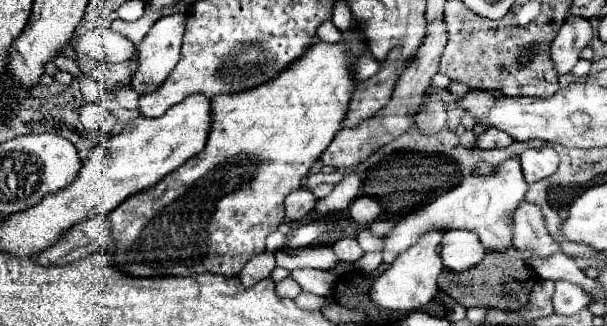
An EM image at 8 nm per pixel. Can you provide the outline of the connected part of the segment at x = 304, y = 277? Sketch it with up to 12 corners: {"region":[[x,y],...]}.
{"region":[[296,269],[304,291],[328,297],[336,275],[322,269]]}

